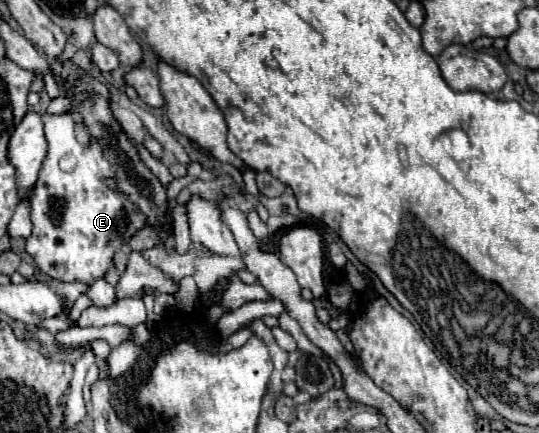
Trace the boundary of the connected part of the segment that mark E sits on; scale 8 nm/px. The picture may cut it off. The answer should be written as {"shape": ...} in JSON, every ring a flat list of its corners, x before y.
{"shape":[[42,114,44,132,48,140,48,156,42,164,42,170,36,180,32,206,32,236,26,240,28,254,36,260,36,266,42,268,54,280,60,282,86,282,92,284,98,278,104,278,108,266,112,264,114,252,128,242,138,230,146,226,146,218,126,196,110,192,102,182,104,176,110,176,110,164,102,156,98,144,82,146,74,136,74,124,80,116,74,114]]}

